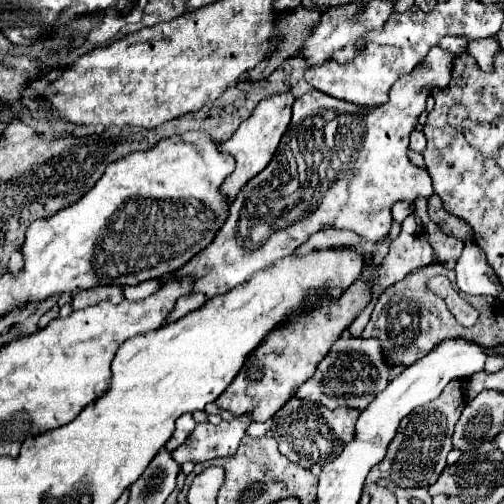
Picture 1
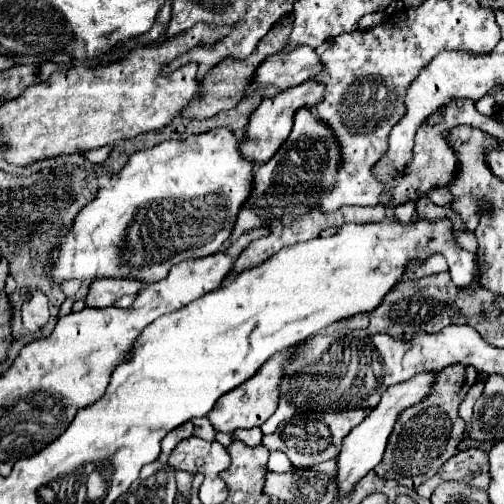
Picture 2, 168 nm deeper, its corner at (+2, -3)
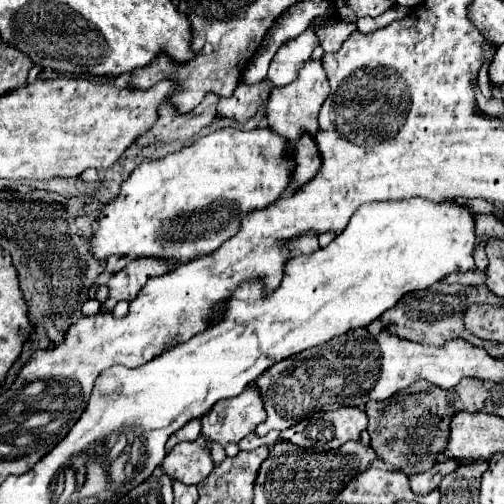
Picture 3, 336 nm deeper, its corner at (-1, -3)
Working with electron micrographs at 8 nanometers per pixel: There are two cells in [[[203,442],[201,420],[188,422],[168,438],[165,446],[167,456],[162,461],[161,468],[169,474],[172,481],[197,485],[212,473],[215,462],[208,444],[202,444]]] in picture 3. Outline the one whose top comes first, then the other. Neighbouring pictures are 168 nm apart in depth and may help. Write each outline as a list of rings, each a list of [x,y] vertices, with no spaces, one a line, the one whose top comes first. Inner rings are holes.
[[[194,420],[194,422],[188,422],[182,426],[181,430],[177,430],[168,438],[165,451],[172,450],[180,442],[199,440],[201,440],[201,420]]]
[[[202,440],[184,441],[167,451],[161,468],[169,474],[172,481],[197,485],[212,473],[215,462],[212,460],[208,444],[206,442],[202,444],[203,442]]]

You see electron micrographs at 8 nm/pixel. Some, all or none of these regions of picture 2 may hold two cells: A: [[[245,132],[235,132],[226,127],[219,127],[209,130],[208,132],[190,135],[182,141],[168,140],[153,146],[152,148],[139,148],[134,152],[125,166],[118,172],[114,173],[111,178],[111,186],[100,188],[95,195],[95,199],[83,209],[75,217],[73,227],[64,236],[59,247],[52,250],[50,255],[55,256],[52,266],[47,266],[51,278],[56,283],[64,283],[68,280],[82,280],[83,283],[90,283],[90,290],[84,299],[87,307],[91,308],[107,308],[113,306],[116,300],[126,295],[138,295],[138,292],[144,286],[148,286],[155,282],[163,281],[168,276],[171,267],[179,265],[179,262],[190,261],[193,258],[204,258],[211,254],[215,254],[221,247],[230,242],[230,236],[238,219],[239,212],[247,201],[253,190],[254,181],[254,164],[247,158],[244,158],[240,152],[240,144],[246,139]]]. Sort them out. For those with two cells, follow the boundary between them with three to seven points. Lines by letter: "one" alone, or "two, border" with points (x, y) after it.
A: two, border (90, 283), (100, 277), (127, 277), (140, 281), (143, 286)

